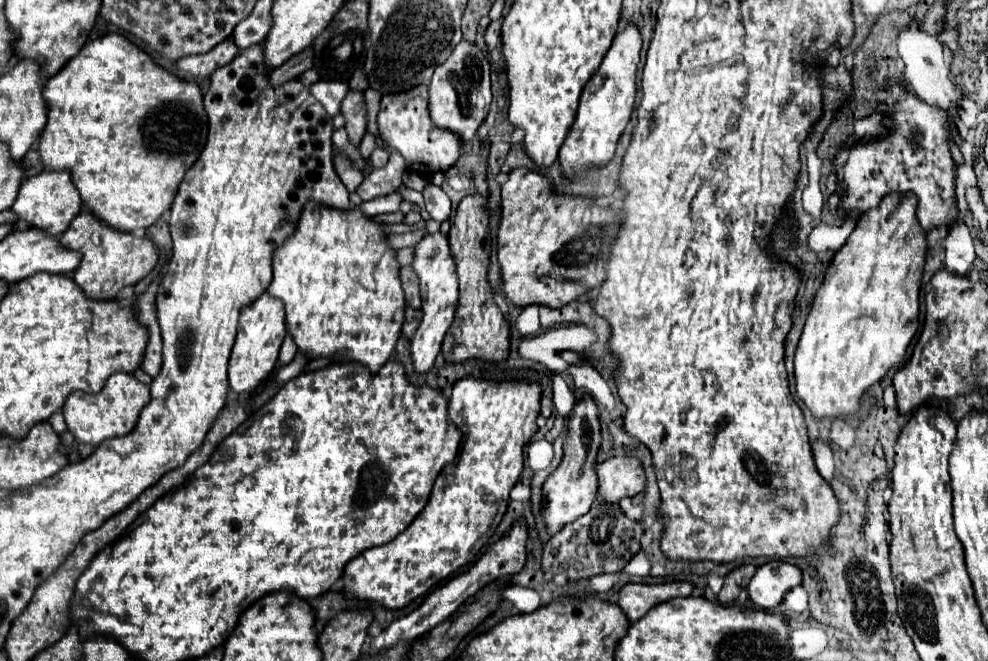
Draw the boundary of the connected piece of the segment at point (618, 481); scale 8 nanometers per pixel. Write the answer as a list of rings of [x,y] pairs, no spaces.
[[[617,456],[597,464],[599,500],[619,502],[621,498],[637,496],[645,490],[645,470],[635,456]]]

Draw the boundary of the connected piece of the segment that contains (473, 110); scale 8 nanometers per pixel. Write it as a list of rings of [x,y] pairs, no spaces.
[[[461,40],[445,64],[435,68],[431,90],[429,90],[429,110],[437,126],[449,128],[465,140],[465,148],[471,138],[477,134],[479,124],[485,120],[491,104],[491,82],[489,82],[489,60],[483,58],[483,52],[477,44]]]

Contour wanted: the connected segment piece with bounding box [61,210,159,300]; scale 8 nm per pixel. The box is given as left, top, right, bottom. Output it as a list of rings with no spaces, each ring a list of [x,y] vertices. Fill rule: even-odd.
[[[81,210],[61,236],[61,244],[65,248],[77,250],[83,254],[81,264],[73,272],[73,280],[85,290],[89,298],[109,300],[119,294],[125,286],[135,286],[143,280],[159,262],[159,248],[147,236],[133,236],[131,232],[119,232],[111,226],[97,220],[87,210]]]

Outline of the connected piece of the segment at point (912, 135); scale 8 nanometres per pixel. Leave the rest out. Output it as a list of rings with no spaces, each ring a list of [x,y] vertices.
[[[911,92],[899,96],[893,118],[895,128],[891,136],[865,146],[847,146],[849,160],[843,166],[841,182],[845,190],[841,192],[841,206],[847,214],[853,208],[867,212],[889,192],[913,192],[919,198],[917,216],[925,230],[949,226],[961,214],[955,198],[955,162],[949,148],[949,124],[935,108],[929,108],[929,104],[917,100]]]

